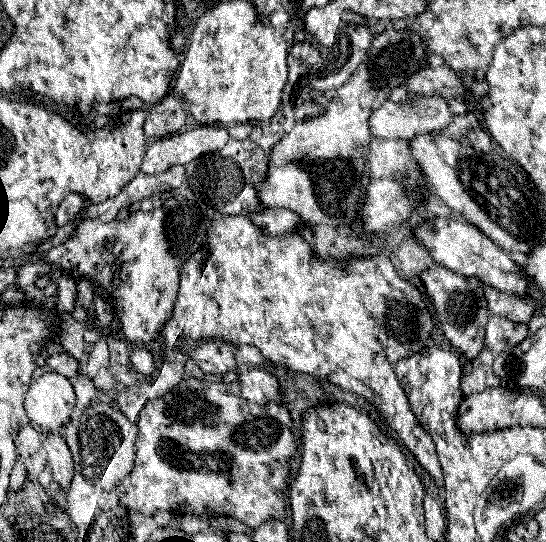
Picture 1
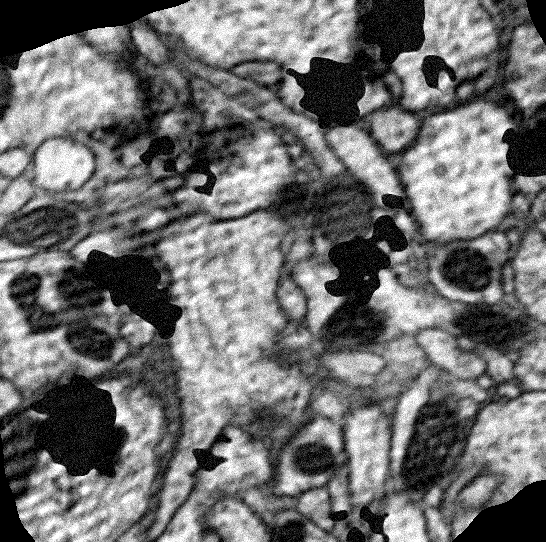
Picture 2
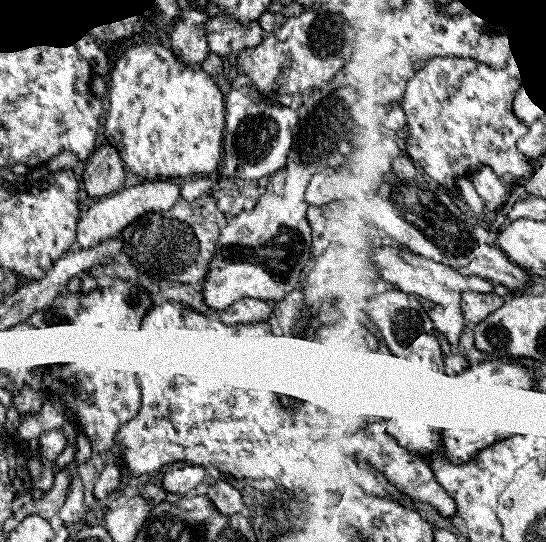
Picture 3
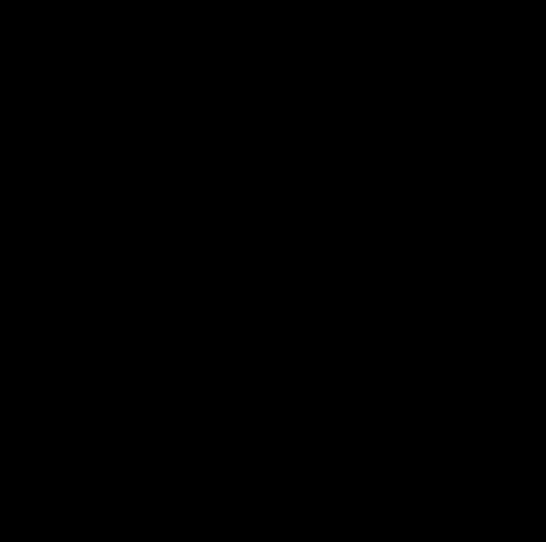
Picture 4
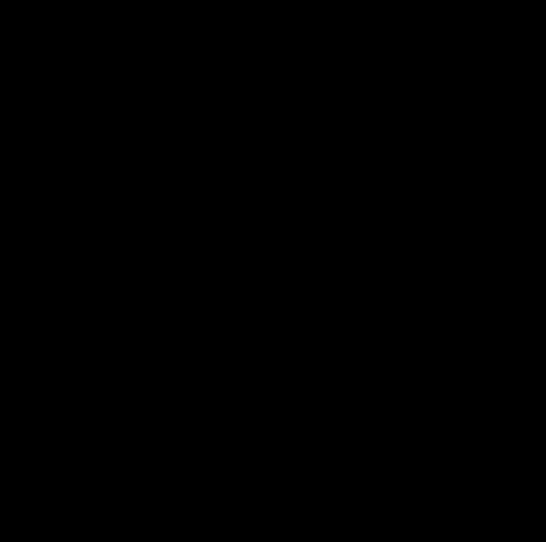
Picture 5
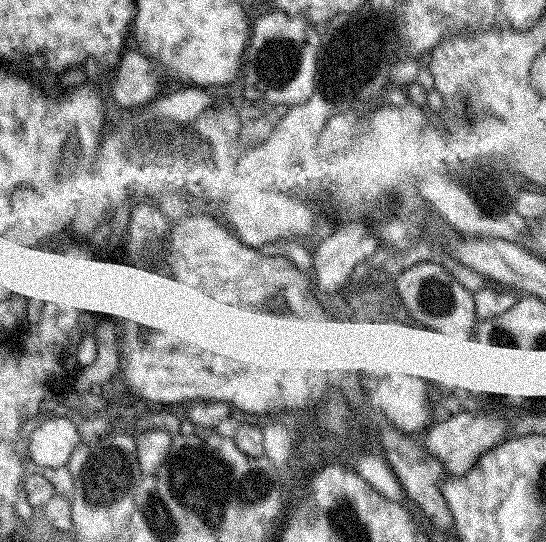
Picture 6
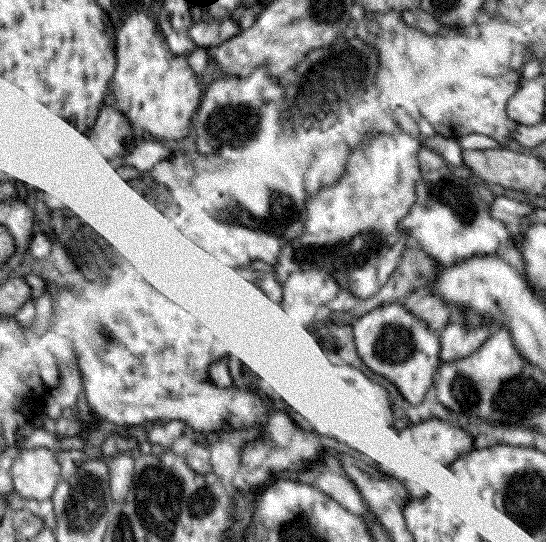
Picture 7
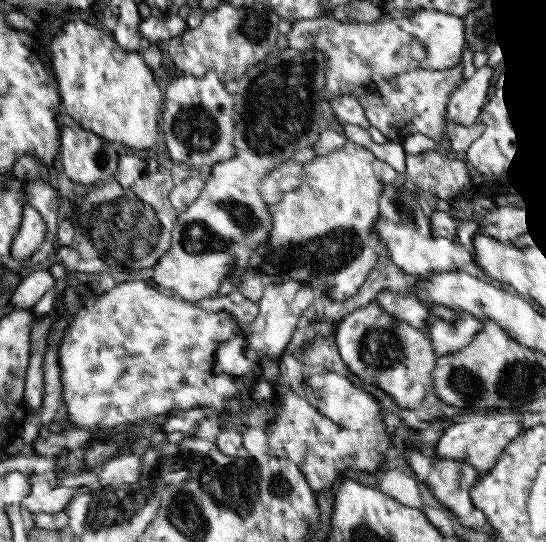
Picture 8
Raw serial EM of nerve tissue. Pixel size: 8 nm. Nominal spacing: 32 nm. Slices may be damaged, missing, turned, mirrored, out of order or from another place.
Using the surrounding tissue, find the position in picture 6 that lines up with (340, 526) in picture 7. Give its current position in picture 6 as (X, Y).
(379, 518)

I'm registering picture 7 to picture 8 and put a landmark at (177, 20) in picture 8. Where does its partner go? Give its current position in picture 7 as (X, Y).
(227, 25)

